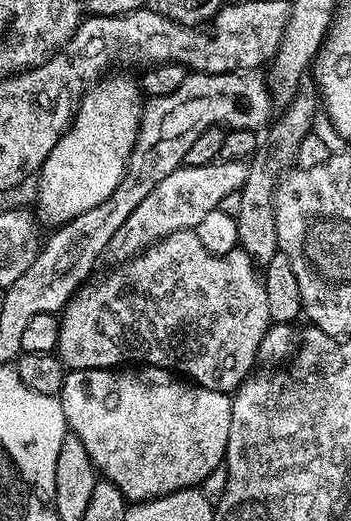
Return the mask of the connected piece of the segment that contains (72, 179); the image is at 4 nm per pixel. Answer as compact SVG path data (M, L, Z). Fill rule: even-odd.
M103 75L82 95L69 128L60 142L52 146L52 154L48 154L36 174L36 216L43 225L61 226L92 210L92 206L100 206L104 198L112 198L112 190L120 186L120 178L124 178L128 158L136 146L143 107L144 93L139 81L130 76Z

